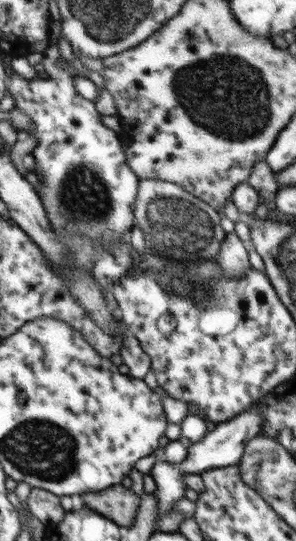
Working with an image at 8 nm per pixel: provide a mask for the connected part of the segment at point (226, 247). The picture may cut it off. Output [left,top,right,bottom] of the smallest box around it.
[215,232,252,279]

